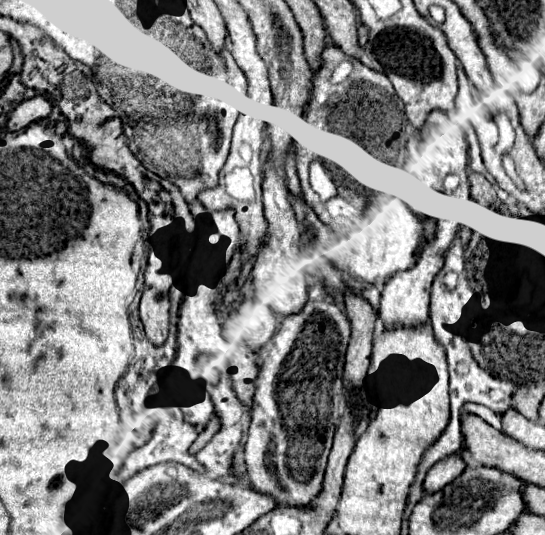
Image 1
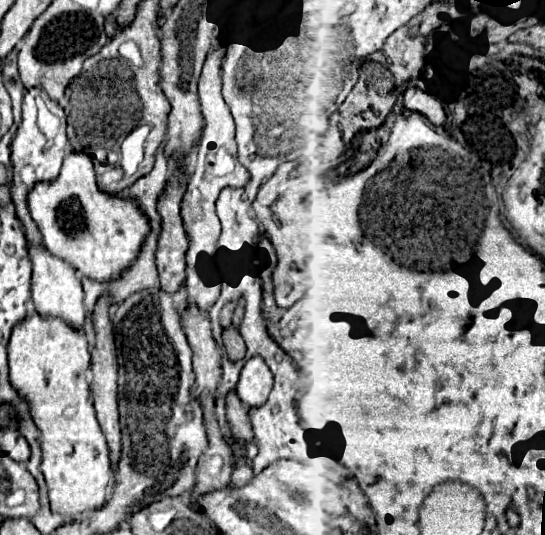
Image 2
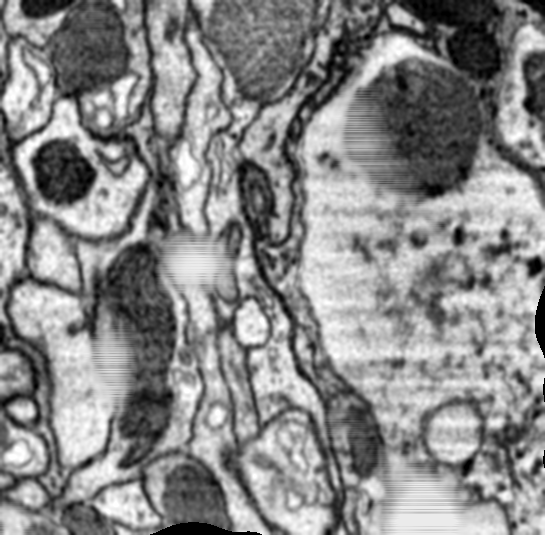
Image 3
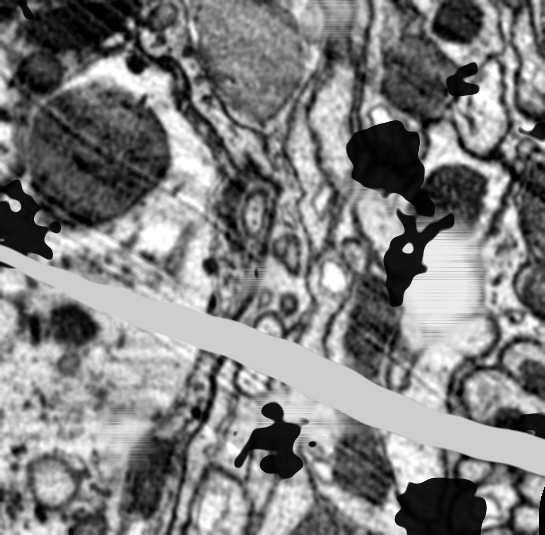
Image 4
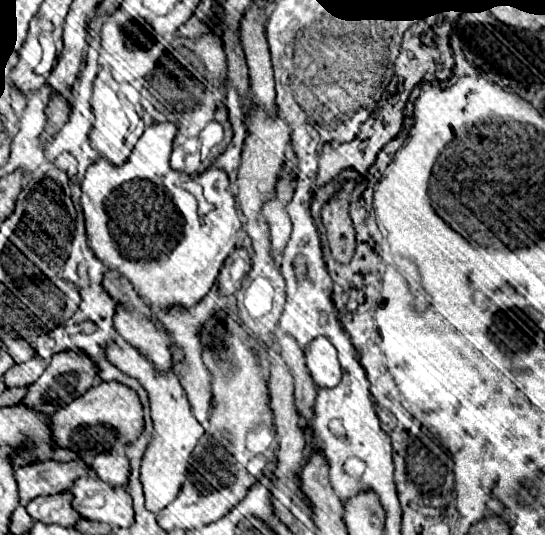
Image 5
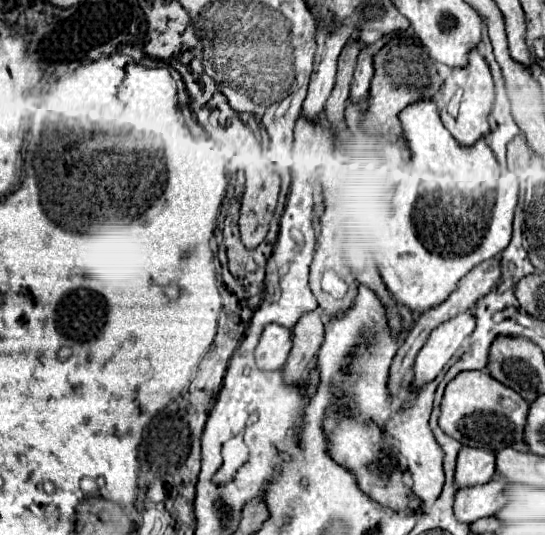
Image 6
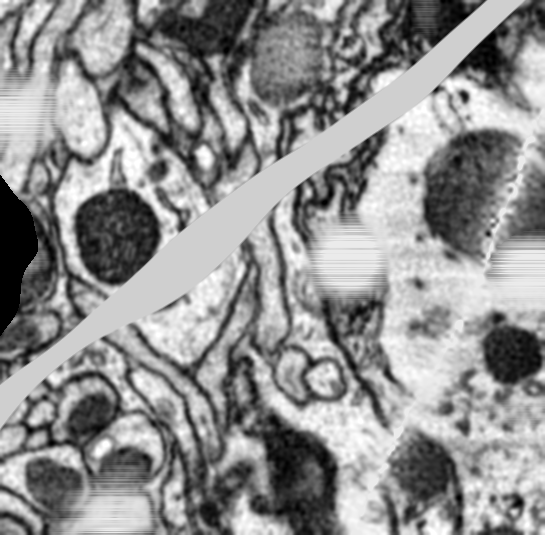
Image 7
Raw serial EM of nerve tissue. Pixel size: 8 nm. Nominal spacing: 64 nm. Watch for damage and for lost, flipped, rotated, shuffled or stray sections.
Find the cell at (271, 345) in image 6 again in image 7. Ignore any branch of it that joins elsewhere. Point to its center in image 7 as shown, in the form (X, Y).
(322, 378)

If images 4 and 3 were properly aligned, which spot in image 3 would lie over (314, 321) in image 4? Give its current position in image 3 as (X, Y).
(200, 301)

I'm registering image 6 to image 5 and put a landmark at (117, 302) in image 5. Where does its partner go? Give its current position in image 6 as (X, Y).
(477, 295)

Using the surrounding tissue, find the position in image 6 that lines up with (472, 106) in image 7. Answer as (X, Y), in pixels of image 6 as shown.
(95, 80)

